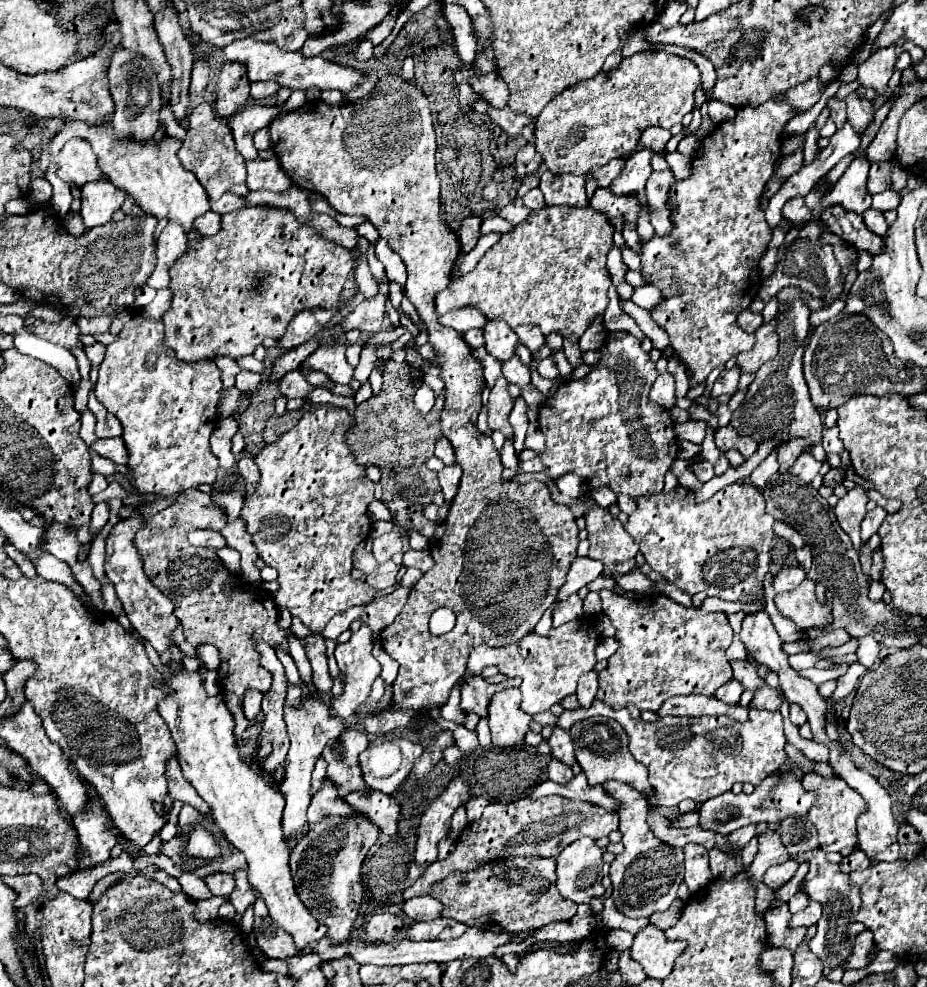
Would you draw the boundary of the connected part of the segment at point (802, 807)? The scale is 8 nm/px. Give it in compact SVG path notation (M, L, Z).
M780 770L778 774L768 776L760 786L756 786L752 794L724 792L724 794L700 804L700 808L698 808L700 824L698 826L704 830L714 830L718 834L732 834L734 830L748 826L748 824L758 824L758 822L774 824L774 822L780 822L780 818L786 818L788 814L796 814L796 816L808 814L814 798L816 798L814 794L804 792L804 788L800 786L800 782L796 780L796 776L790 770L784 770L784 772Z

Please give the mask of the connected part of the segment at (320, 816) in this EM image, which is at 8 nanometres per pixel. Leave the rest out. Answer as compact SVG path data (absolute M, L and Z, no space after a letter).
M326 778L322 788L312 798L312 804L308 808L308 822L316 824L328 816L352 816L352 814L354 810L344 800L340 800L338 790Z

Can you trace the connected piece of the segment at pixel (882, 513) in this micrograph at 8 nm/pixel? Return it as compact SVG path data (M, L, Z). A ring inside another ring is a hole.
M876 506L874 510L870 510L870 512L866 514L866 518L862 520L862 540L864 540L864 542L870 540L870 536L878 532L878 528L880 528L882 520L886 518L886 514L888 514L888 512L886 512L884 508L880 508L880 506Z

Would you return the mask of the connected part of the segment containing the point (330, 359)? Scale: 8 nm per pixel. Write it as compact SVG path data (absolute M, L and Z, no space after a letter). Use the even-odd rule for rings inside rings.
M324 344L318 350L314 350L300 364L300 372L304 376L314 370L324 372L336 384L348 384L354 374L354 368L346 362L346 346L344 344L334 344L334 346Z

